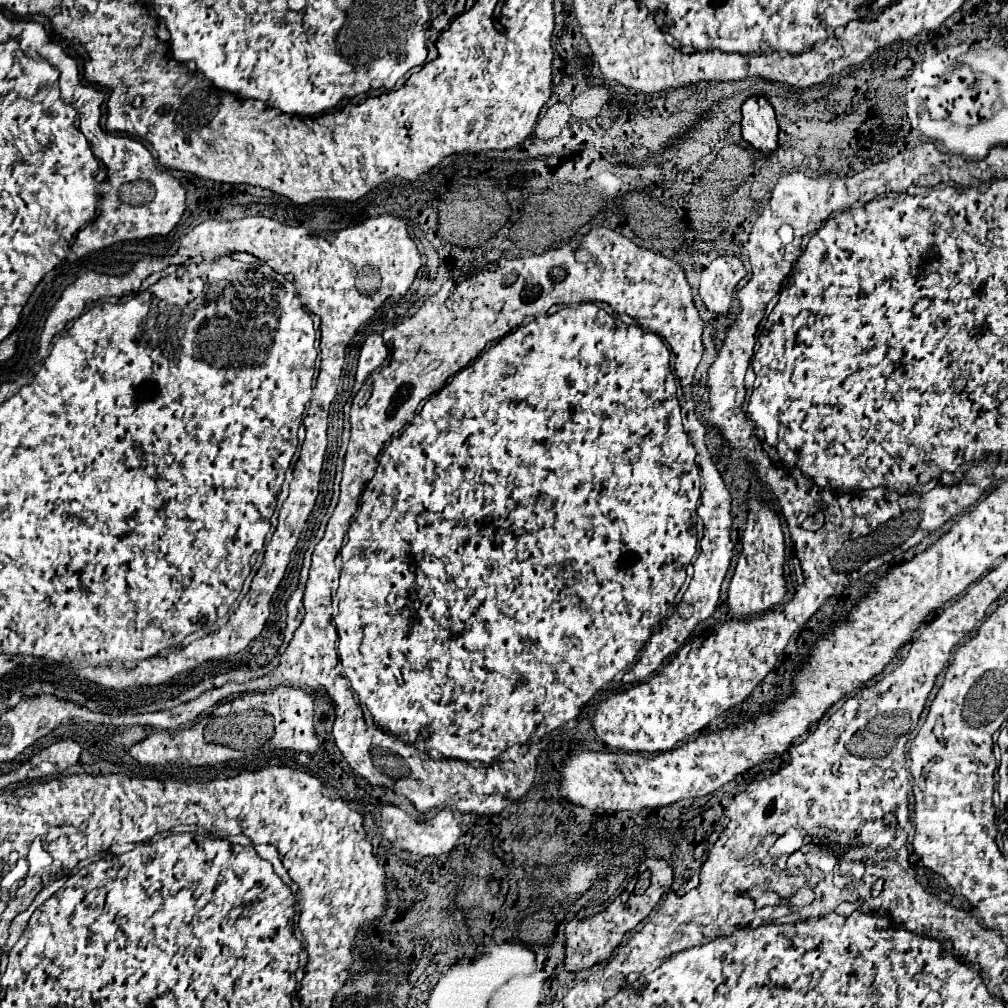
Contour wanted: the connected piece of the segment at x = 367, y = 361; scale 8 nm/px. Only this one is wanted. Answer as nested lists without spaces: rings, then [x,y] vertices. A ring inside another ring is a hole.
[[[379,334],[369,336],[361,346],[361,368],[357,368],[357,380],[355,380],[355,394],[361,390],[361,386],[367,382],[369,372],[377,370],[385,360],[389,352]]]

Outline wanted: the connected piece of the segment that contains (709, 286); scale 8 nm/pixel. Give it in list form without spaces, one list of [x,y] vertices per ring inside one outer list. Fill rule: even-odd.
[[[719,256],[701,274],[699,296],[707,310],[727,314],[731,308],[733,292],[745,276],[743,262],[737,256]]]

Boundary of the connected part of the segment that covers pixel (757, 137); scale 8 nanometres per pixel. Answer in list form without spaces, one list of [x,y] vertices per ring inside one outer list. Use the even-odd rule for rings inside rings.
[[[749,98],[743,104],[741,134],[747,144],[763,154],[771,154],[777,148],[777,122],[771,104],[765,98]]]

